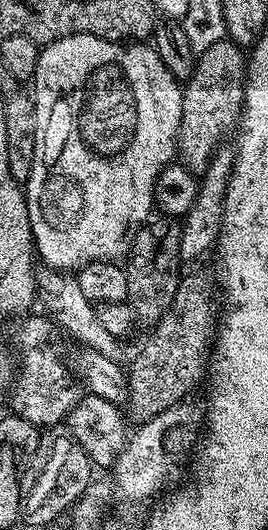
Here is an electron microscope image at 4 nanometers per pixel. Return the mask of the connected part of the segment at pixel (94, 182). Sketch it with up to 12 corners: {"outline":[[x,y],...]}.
{"outline":[[151,45],[40,50],[25,184],[52,271],[115,261],[176,158]]}

